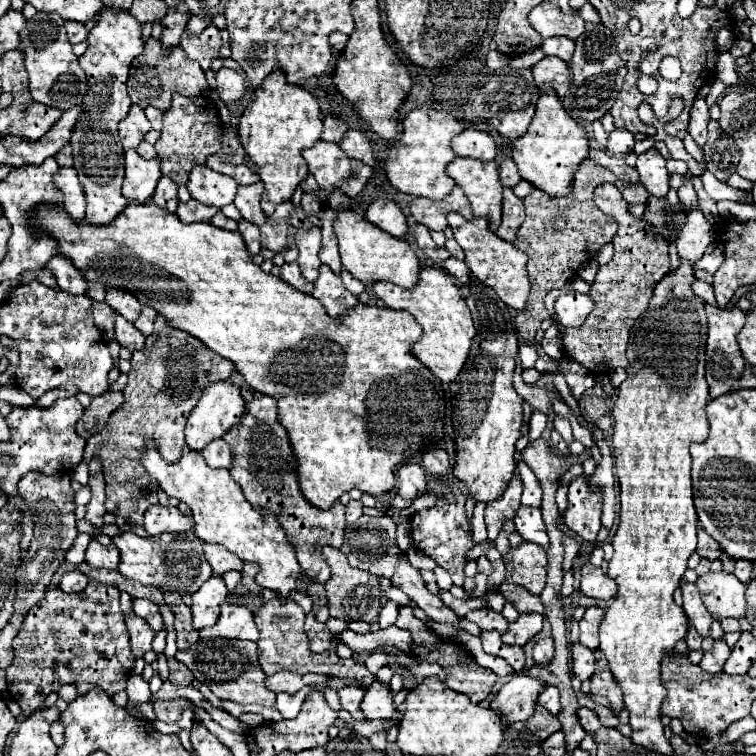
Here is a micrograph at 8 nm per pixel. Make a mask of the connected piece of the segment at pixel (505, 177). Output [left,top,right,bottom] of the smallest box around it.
[499,157,521,187]

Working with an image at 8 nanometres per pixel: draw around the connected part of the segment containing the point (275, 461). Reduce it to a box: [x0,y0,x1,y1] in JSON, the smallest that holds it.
[223,393,345,583]

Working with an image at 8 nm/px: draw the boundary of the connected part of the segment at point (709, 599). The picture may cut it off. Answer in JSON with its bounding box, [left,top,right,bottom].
[697,571,745,619]

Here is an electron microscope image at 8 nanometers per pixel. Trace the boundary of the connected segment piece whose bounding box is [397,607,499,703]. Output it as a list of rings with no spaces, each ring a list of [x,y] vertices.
[[[401,607],[399,611],[399,617],[397,617],[397,627],[405,627],[411,631],[411,637],[413,637],[413,647],[411,647],[411,653],[421,659],[421,661],[427,661],[427,663],[439,663],[445,673],[447,673],[447,685],[459,693],[465,693],[471,703],[481,703],[489,693],[491,693],[491,687],[497,683],[497,675],[485,667],[479,667],[475,663],[475,659],[471,657],[471,653],[453,637],[439,637],[435,635],[423,621],[415,619],[411,615],[411,607]]]

